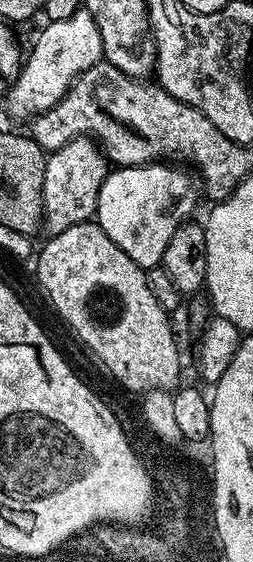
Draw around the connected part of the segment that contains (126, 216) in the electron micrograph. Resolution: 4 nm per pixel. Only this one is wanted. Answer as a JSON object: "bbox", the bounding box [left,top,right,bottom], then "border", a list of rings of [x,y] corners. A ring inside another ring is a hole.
{"bbox":[95,161,198,269],"border":[[[153,161],[143,163],[137,167],[116,167],[109,170],[107,177],[102,181],[102,189],[98,193],[98,205],[96,206],[95,222],[100,228],[136,262],[139,267],[151,269],[161,266],[166,245],[170,245],[170,237],[174,237],[174,229],[178,229],[181,223],[192,211],[196,203],[195,191],[198,191],[193,176],[183,171],[180,167],[171,167],[168,161]]]}

